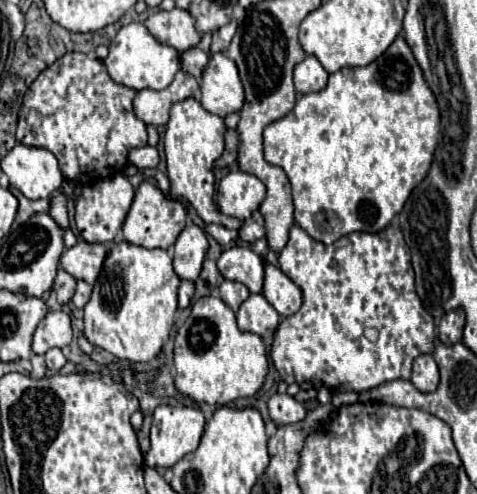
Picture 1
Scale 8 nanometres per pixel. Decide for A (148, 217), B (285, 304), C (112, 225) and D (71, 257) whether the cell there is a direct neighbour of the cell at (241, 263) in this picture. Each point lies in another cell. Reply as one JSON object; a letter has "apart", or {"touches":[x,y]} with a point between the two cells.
{"A":"apart","B":{"touches":[263,277]},"C":"apart","D":"apart"}

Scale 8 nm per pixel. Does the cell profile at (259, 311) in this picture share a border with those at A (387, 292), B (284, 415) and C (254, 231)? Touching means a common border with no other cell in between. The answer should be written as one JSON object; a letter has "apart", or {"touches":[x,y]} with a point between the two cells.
{"A":{"touches":[276,328]},"B":"apart","C":"apart"}

